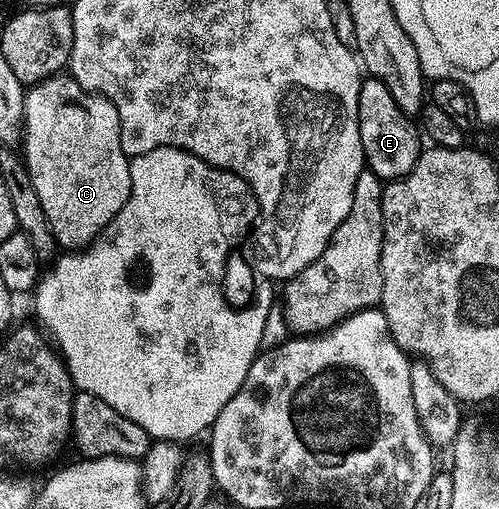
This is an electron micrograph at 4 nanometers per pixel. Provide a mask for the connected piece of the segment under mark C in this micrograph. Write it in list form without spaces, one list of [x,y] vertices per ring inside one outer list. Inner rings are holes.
[[[72,75],[48,77],[45,81],[41,81],[37,85],[31,85],[26,88],[23,156],[25,158],[27,171],[31,175],[31,183],[35,183],[35,192],[39,194],[39,203],[43,203],[43,215],[47,215],[49,230],[53,232],[53,238],[57,240],[58,246],[60,246],[62,250],[76,251],[78,249],[84,249],[86,245],[90,245],[90,243],[92,243],[93,240],[107,227],[107,223],[111,223],[111,219],[115,219],[115,215],[119,215],[121,208],[123,208],[129,201],[129,196],[133,190],[131,171],[129,170],[131,158],[123,151],[119,111],[115,111],[115,107],[106,97],[101,96],[101,94],[88,93],[88,91],[83,88]]]

